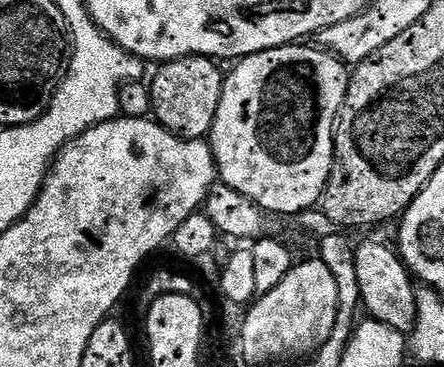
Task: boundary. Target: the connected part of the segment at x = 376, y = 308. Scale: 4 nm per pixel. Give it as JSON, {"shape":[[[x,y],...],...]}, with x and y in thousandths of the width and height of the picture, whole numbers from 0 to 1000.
{"shape":[[[851,657],[806,662],[800,681],[800,733],[818,839],[829,842],[845,872],[865,877],[912,913],[926,910],[937,894],[939,790],[908,703],[885,676],[881,681]]]}

